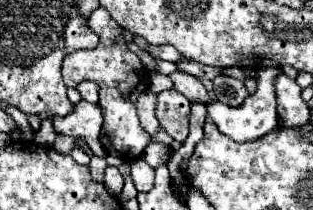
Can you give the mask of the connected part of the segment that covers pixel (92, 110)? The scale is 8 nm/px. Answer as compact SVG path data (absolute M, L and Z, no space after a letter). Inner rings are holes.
M80 101L74 105L72 113L64 117L54 117L54 131L58 135L72 135L72 137L82 137L88 147L94 151L98 157L106 157L104 145L98 141L102 127L102 113L98 105L92 105L88 101Z

